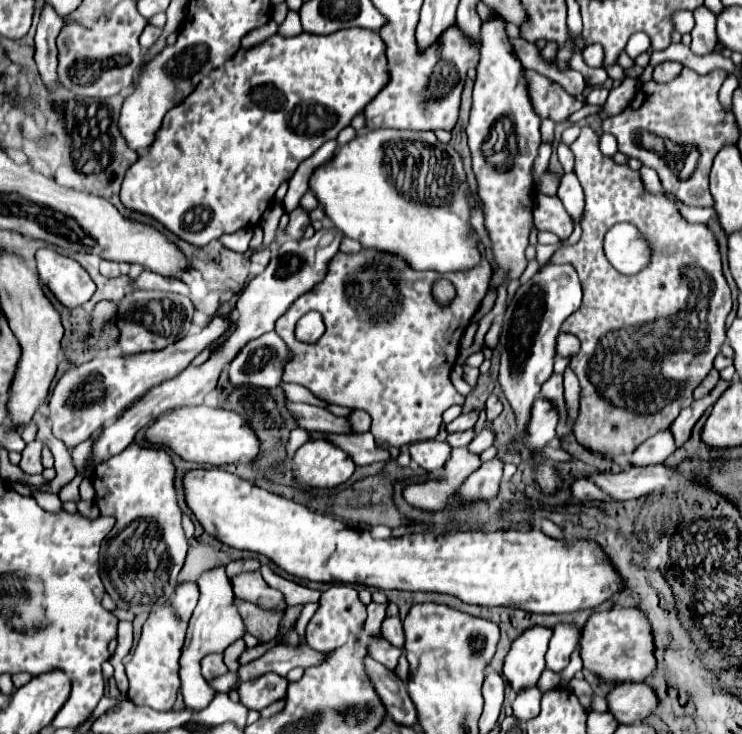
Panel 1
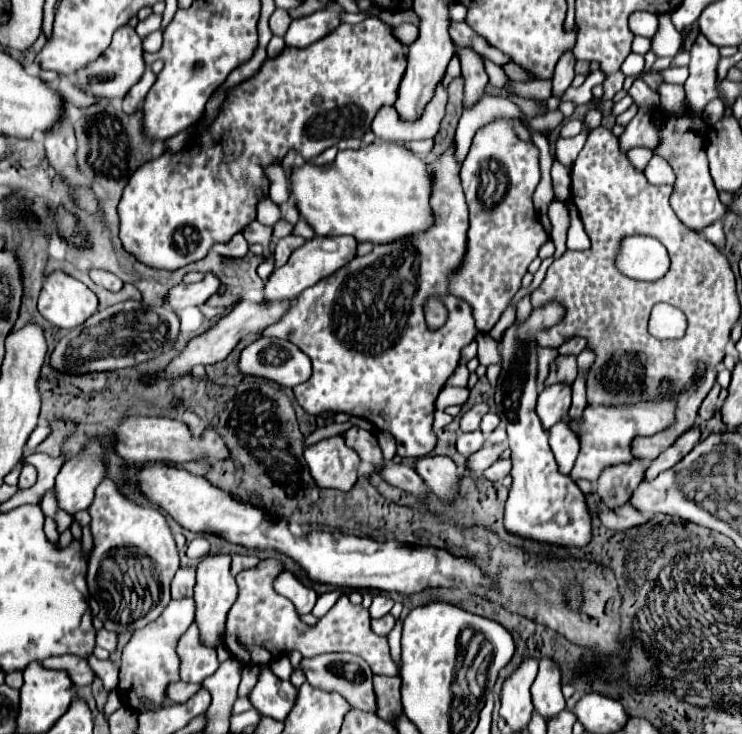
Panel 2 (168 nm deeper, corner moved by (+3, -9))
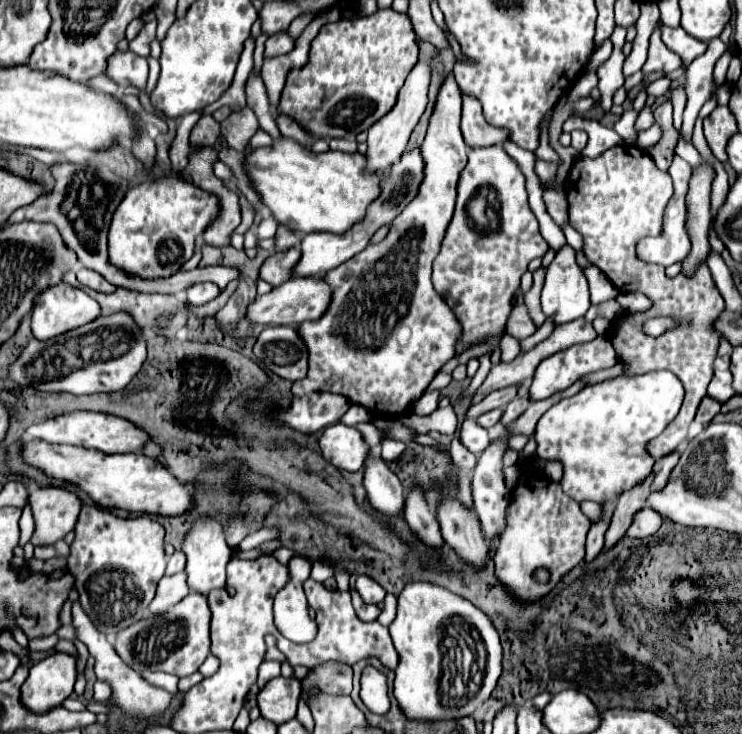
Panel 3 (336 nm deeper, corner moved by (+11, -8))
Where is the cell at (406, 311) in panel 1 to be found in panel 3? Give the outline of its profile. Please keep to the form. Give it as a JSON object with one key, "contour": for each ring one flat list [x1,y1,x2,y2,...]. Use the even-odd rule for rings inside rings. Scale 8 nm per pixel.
{"contour":[[449,75,439,89,435,113,431,115,427,137,421,145,421,157,425,159,425,173,417,195,403,213,391,223,387,237,377,245,367,245,361,253,339,265,325,275,325,281,333,285,333,301,325,311,325,317,317,321,305,321,297,327,301,339,309,349,309,373,305,379,293,383,293,395,303,397,309,393,337,393,351,403,365,407,371,415,403,417,411,413,413,403,421,399,437,371,455,357,457,337,461,337,461,323,451,313,449,305,437,295,431,285,431,263,441,249,445,229,453,217,457,179,467,165,469,147,463,141,461,129,461,91]]}

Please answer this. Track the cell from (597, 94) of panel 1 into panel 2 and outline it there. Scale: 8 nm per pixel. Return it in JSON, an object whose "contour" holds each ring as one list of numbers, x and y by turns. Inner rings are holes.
{"contour":[[591,106,589,108,589,112,585,114,585,128,587,128,587,132,591,132,591,130,595,130,599,124,601,124,601,112,599,112,599,108,595,108,595,106]]}

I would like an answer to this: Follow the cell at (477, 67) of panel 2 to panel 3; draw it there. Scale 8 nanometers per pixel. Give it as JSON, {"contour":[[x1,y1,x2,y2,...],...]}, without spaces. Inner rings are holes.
{"contour":[[463,95,463,113,461,113,461,131,463,139,469,147,489,147,489,145,501,145,509,131,501,127,493,127,485,121,481,103,475,101,475,97]]}

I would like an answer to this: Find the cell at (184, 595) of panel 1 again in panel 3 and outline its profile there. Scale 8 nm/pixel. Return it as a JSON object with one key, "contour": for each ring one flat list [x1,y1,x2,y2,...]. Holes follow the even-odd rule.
{"contour":[[177,549,173,553,173,557,169,559,169,563,167,563,165,575,175,575,175,573,181,573,183,569,185,569,185,553,181,549]]}

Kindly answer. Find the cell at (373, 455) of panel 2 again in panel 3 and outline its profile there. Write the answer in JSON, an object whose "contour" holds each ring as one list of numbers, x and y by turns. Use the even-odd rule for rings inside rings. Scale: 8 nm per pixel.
{"contour":[[371,451,365,457,365,489,371,505,385,513,385,515,397,515,403,509,405,491,397,475,387,467,387,463,381,457,375,457]]}

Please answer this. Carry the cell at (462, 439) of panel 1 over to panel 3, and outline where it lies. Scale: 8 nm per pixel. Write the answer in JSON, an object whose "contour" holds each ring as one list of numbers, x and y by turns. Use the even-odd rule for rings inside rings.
{"contour":[[475,419,463,421,461,431,459,431,459,439,461,439,463,447,469,449,471,453,481,453,481,451,485,451,485,449,489,447,489,441,491,441,487,429,479,427,479,425,475,423]]}

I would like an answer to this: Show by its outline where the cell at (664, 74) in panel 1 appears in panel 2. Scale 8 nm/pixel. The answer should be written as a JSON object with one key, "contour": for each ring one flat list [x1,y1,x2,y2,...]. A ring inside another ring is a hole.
{"contour":[[663,82,659,86,659,96,661,96,661,110,665,114,681,114,685,110,685,90,683,90,683,86]]}

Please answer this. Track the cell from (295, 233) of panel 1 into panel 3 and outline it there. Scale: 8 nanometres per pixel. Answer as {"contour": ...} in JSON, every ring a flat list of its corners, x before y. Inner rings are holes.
{"contour":[[295,247,285,249,285,253,273,253,261,265,261,279,271,283,273,287,281,285,283,281,287,281,291,277,291,269,299,261,299,257,301,257,301,251]]}

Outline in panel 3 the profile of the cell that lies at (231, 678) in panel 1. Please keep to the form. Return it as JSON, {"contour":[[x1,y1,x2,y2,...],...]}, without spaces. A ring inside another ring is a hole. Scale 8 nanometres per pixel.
{"contour":[[143,671,141,673,141,677,145,677,151,685,157,685,157,687,161,687,161,689,165,689,165,691,171,691,171,693,179,693,179,689,177,689,177,677,173,677,173,675,169,675,169,673,159,673,159,671]]}

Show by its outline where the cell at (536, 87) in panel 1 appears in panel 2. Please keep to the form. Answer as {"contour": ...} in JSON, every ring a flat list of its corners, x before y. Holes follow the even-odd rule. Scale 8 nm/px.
{"contour":[[481,56,481,58,483,58,485,72,487,72,487,76,489,76,489,82,491,82,495,88,503,90,503,88,505,88,505,84,509,82,509,80,507,80,507,76,505,76,505,72,503,72,495,62,491,62,489,58,485,58,485,56]]}

